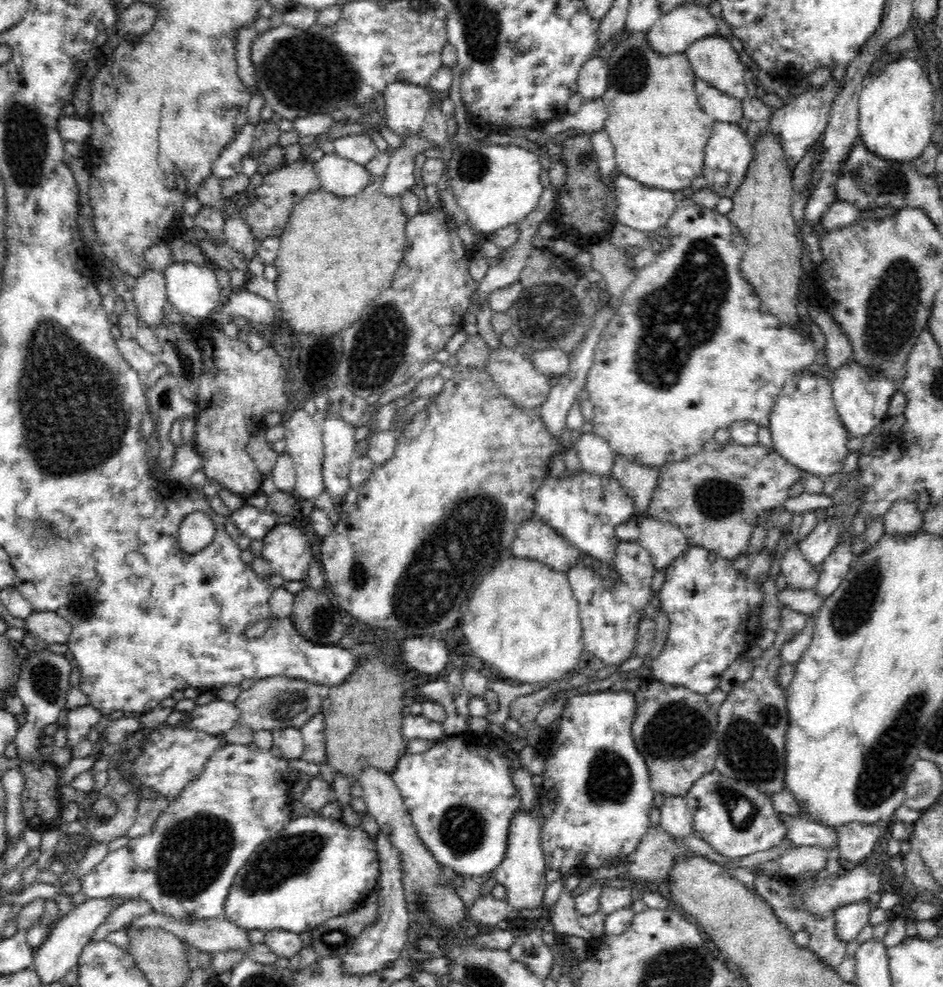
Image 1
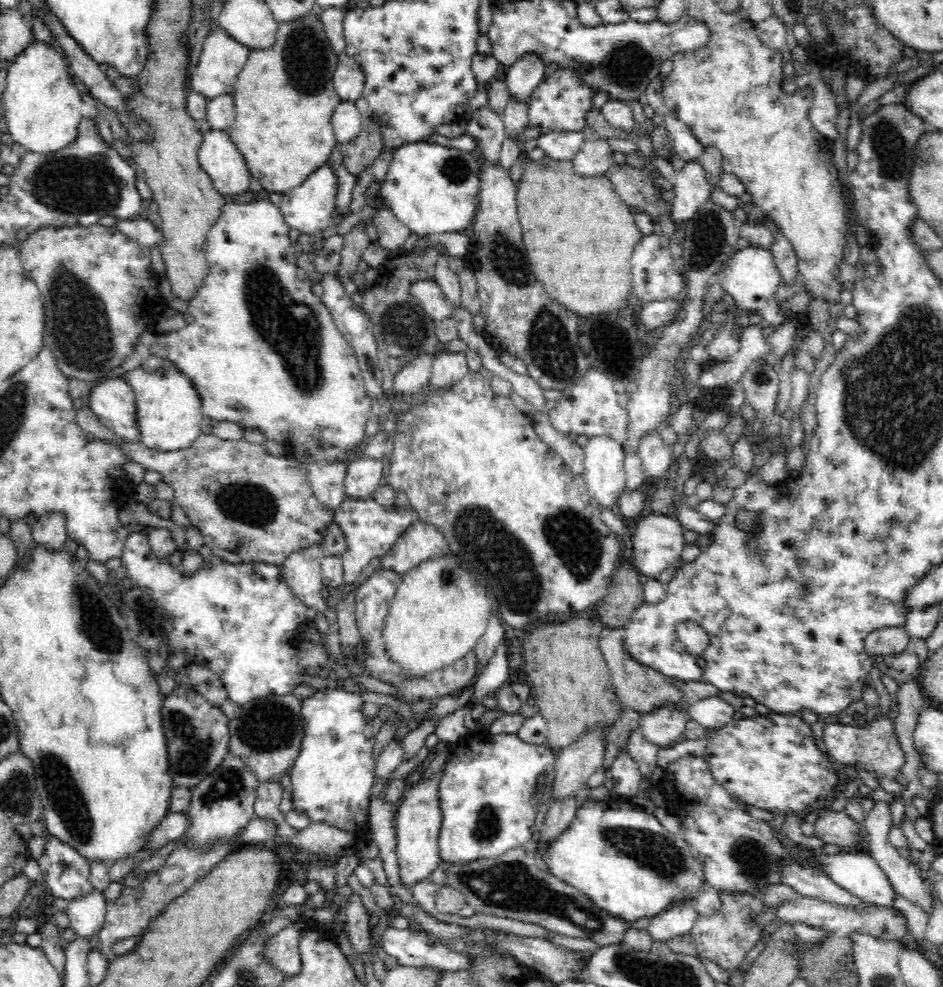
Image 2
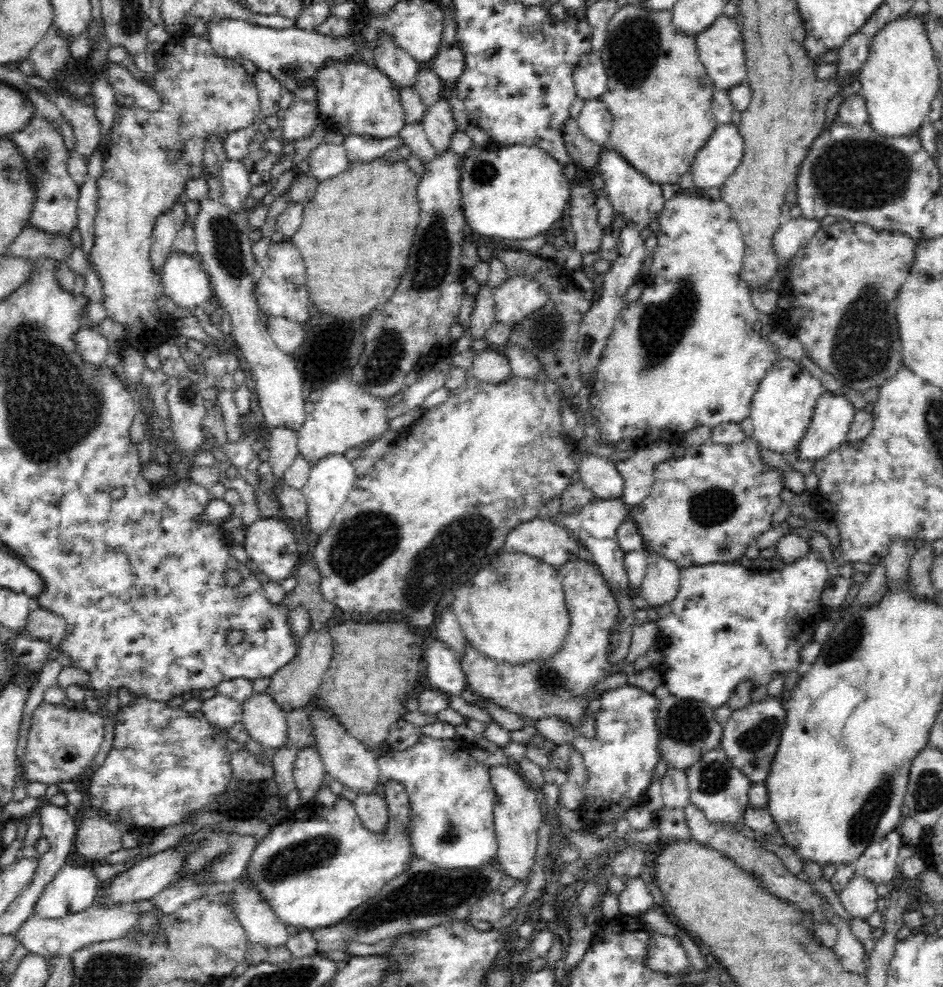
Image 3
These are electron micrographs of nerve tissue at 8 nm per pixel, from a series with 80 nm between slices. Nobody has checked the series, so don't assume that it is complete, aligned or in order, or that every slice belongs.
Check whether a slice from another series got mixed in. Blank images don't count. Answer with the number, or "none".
none

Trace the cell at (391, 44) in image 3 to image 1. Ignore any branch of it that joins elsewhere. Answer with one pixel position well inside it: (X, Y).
(406, 104)

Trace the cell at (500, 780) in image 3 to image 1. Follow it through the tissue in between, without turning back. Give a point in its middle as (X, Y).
(523, 872)

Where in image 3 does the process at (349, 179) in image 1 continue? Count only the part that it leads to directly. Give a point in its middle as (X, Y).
(328, 161)

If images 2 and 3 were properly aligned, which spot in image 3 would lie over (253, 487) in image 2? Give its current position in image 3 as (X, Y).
(707, 489)

